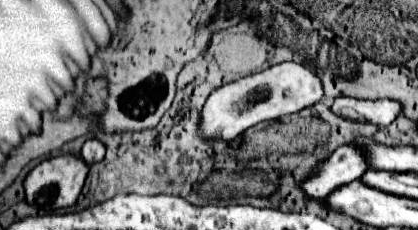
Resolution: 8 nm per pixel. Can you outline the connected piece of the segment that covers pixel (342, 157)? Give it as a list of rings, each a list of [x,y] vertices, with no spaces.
[[[354,145],[338,147],[330,157],[316,165],[314,175],[300,183],[300,189],[310,199],[324,199],[332,189],[360,179],[368,169],[366,159]]]

